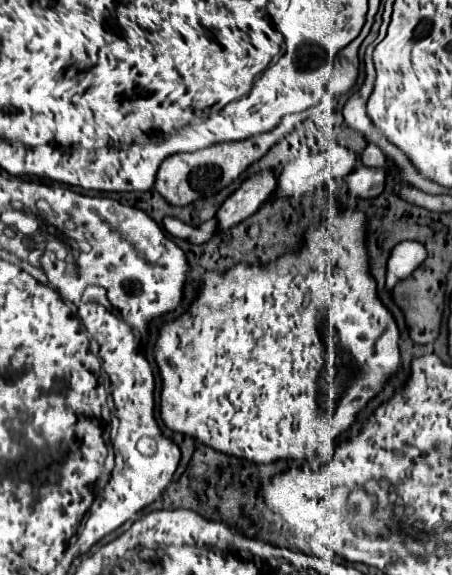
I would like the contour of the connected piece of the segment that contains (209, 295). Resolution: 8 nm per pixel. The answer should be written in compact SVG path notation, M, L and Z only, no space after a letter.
M329 204L329 218L307 232L307 242L297 254L281 256L269 268L237 264L225 274L207 272L203 288L189 312L177 318L175 322L167 322L161 328L161 336L157 340L155 360L161 370L163 390L161 390L161 418L167 428L183 434L191 434L205 446L211 446L225 454L235 454L249 462L275 462L279 458L293 460L311 460L317 454L317 444L333 444L337 436L347 430L359 412L361 406L367 404L375 394L381 392L383 382L399 370L399 330L391 316L391 312L381 304L375 290L375 280L367 274L367 256L365 256L365 216L359 212L339 212L335 204Z

